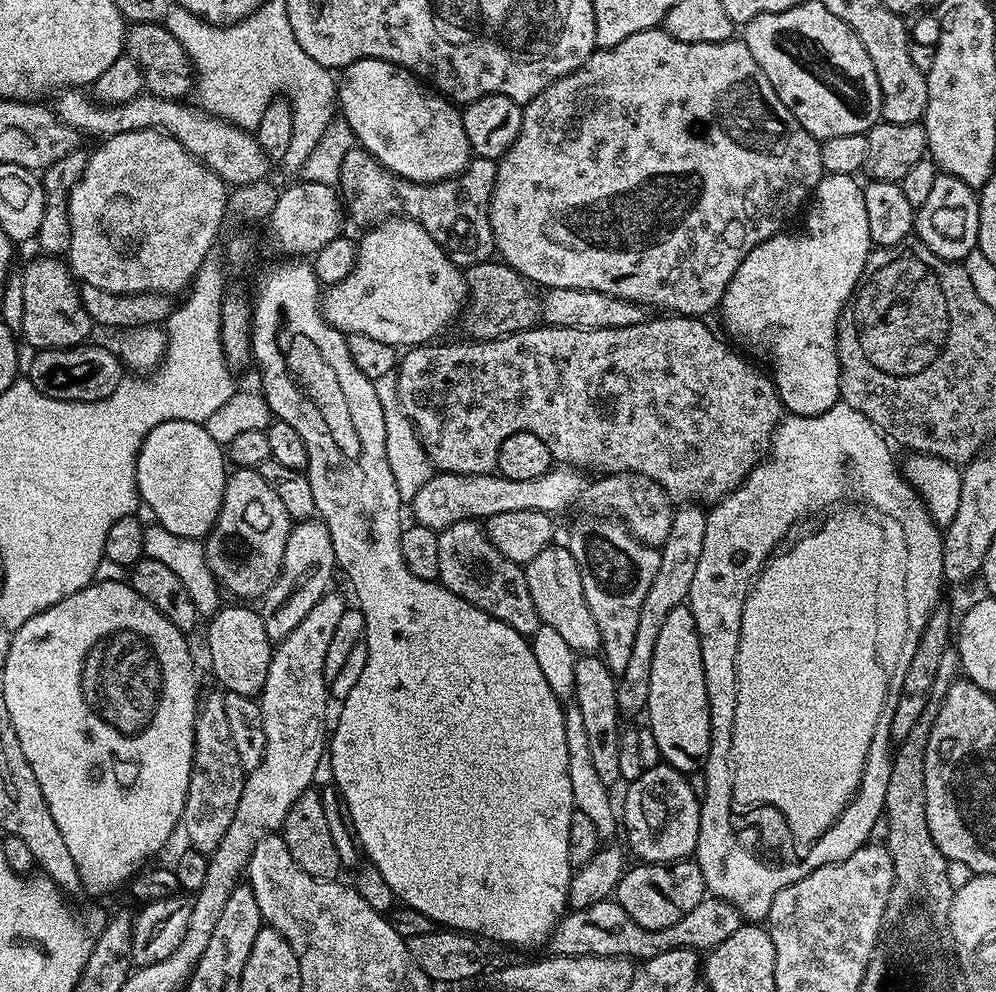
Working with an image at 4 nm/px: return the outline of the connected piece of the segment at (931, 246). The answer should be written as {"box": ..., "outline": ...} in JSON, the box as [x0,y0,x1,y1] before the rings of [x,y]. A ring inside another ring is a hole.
{"box":[915,172,979,262],"outline":[[[940,172],[934,178],[934,187],[926,197],[926,202],[922,202],[922,206],[916,209],[915,235],[919,243],[925,244],[931,252],[938,254],[938,258],[962,262],[972,252],[977,251],[979,209],[977,189],[962,182],[962,178],[954,178],[949,172]]]}

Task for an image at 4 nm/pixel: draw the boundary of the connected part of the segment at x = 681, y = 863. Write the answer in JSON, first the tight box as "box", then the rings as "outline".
{"box":[614,859,706,930],"outline":[[[695,859],[676,860],[672,864],[649,864],[640,862],[637,868],[629,867],[624,877],[618,882],[614,899],[638,922],[638,926],[646,926],[646,930],[662,930],[666,926],[674,926],[681,918],[686,918],[698,902],[706,895],[702,870]]]}

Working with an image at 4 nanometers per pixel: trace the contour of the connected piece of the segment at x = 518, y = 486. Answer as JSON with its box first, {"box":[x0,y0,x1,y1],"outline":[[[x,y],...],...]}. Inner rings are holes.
{"box":[410,466,585,530],"outline":[[[553,466],[549,472],[542,474],[542,478],[530,478],[526,482],[517,482],[515,478],[499,474],[460,476],[456,472],[437,471],[428,479],[426,486],[414,494],[410,502],[411,519],[427,528],[443,530],[454,526],[454,522],[459,520],[483,521],[494,514],[506,514],[510,510],[538,510],[557,514],[579,496],[581,499],[585,495],[585,473],[577,468]]]}

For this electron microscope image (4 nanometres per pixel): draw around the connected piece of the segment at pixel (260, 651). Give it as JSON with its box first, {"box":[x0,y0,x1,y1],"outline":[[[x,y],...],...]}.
{"box":[207,606,274,698],"outline":[[[236,606],[240,608],[221,607],[207,621],[208,624],[208,660],[212,663],[212,672],[224,692],[233,692],[253,698],[259,697],[266,682],[266,670],[270,670],[270,658],[274,642],[266,634],[266,626],[262,626],[262,618],[259,611],[252,606]]]}

